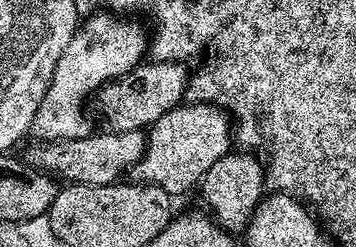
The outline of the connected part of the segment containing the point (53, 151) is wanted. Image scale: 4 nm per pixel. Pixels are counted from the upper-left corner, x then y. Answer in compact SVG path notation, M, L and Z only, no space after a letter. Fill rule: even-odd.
M142 130L121 133L95 131L83 138L34 142L23 156L23 161L66 184L103 185L116 182L124 176L121 174L125 170L132 170L143 158L145 147L146 134Z

